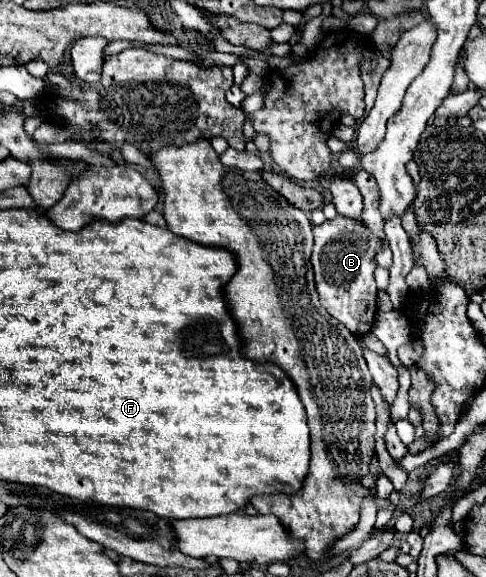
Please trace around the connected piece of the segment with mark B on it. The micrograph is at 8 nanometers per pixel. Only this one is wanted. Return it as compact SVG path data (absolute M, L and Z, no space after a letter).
M343 216L313 226L313 236L315 246L311 264L315 270L315 286L323 308L333 318L343 322L355 336L365 336L371 332L377 316L377 284L373 272L377 266L375 252L381 244L379 238L359 220L343 220Z

